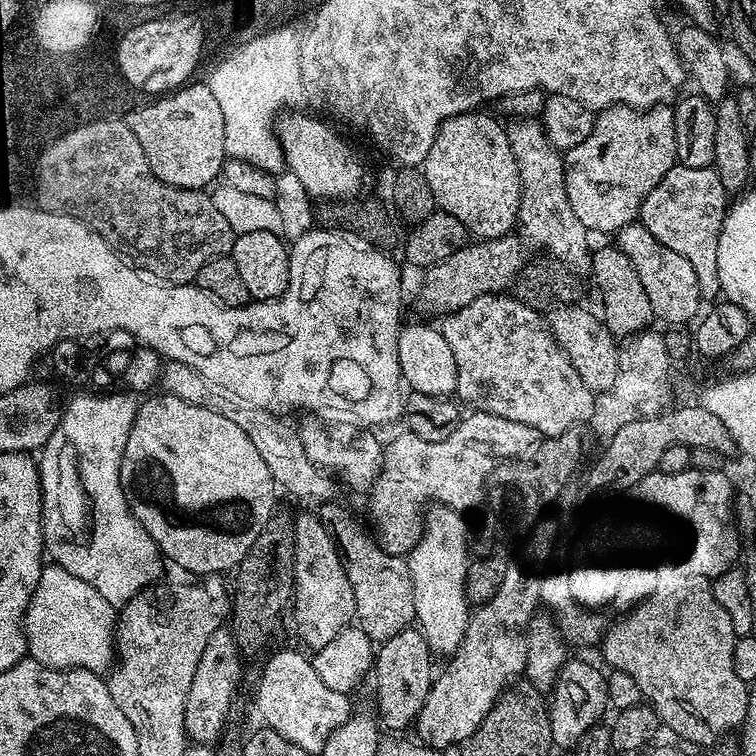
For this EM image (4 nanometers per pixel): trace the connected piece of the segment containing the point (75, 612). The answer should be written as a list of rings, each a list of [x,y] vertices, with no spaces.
[[[49,563],[41,567],[38,586],[24,612],[27,655],[47,668],[85,668],[103,673],[114,660],[116,618],[114,605],[106,602],[90,582],[82,582],[70,570]]]

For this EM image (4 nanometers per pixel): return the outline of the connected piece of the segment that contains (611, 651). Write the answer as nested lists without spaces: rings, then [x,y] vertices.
[[[665,575],[658,590],[627,613],[617,628],[609,627],[603,633],[604,660],[609,669],[630,674],[638,682],[638,690],[642,690],[644,700],[656,711],[665,729],[668,727],[674,735],[692,744],[716,746],[727,732],[735,733],[743,725],[748,710],[749,685],[734,674],[734,646],[738,637],[726,610],[714,598],[709,577],[671,575]]]

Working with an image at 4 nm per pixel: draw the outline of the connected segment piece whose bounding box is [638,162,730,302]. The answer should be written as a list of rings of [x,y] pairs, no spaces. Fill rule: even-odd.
[[[678,162],[666,174],[666,178],[662,178],[662,182],[658,182],[658,186],[654,186],[654,190],[650,190],[650,194],[646,194],[640,207],[639,223],[644,224],[646,230],[650,230],[650,234],[654,234],[654,238],[658,238],[658,242],[662,242],[662,246],[676,246],[672,242],[674,232],[706,232],[706,236],[704,236],[706,242],[702,240],[702,244],[700,244],[704,250],[702,252],[686,250],[686,262],[690,262],[690,266],[694,266],[694,274],[698,274],[698,290],[701,297],[708,302],[715,301],[721,295],[718,282],[718,238],[722,230],[724,213],[727,212],[729,203],[730,194],[724,189],[722,178],[716,173],[715,167],[695,168]]]

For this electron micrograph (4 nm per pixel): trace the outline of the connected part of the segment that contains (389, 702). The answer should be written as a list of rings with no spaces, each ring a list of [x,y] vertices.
[[[419,627],[404,628],[394,638],[383,641],[374,656],[374,677],[376,676],[376,708],[380,711],[378,720],[389,728],[389,733],[396,734],[399,728],[411,729],[416,716],[430,694],[434,671],[432,672],[434,653],[428,649],[426,638]]]

